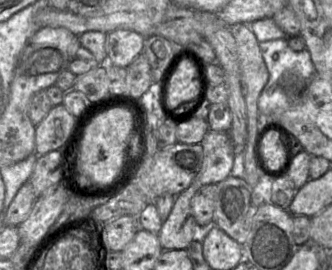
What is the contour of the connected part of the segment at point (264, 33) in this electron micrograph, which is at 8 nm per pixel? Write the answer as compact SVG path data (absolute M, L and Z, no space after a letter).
M266 17L248 24L259 41L261 54L268 69L269 78L258 99L261 118L269 116L279 120L280 116L296 105L316 75L316 68L307 48L294 51L288 45L288 36L275 23L273 18Z

